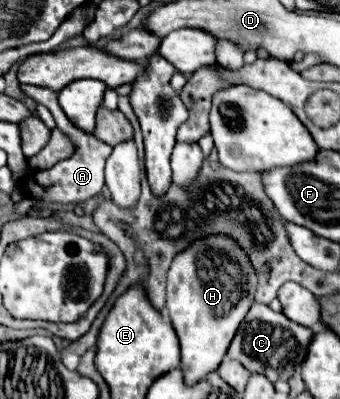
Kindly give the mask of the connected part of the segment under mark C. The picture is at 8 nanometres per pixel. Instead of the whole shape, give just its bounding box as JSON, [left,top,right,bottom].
[226,303,314,383]

